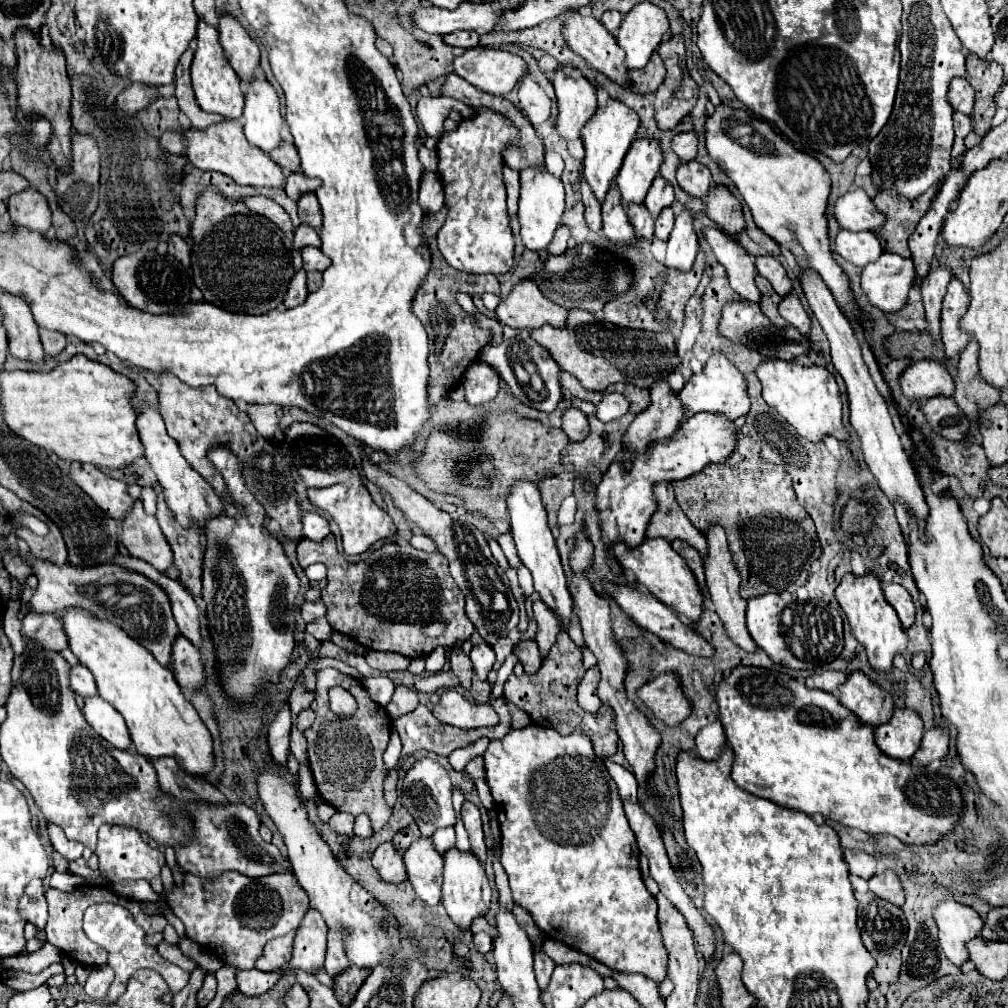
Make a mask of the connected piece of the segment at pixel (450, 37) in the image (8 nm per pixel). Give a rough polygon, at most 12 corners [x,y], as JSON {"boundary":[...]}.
{"boundary":[[452,32],[444,36],[448,46],[476,48],[476,32]]}

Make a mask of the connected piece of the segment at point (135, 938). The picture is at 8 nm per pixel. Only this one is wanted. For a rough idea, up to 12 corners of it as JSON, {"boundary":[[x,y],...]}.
{"boundary":[[116,904],[84,914],[84,932],[114,970],[106,1000],[124,992],[138,968],[156,970],[174,994],[190,974],[166,962],[132,914]]}

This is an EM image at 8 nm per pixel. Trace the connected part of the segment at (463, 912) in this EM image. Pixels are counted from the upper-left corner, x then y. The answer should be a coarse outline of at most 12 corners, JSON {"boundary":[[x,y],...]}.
{"boundary":[[456,846],[444,854],[442,902],[460,928],[490,908],[482,862]]}

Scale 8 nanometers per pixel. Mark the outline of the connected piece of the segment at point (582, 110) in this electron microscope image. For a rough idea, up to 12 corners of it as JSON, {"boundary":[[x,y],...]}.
{"boundary":[[574,68],[552,80],[556,130],[578,140],[596,112],[596,88]]}

